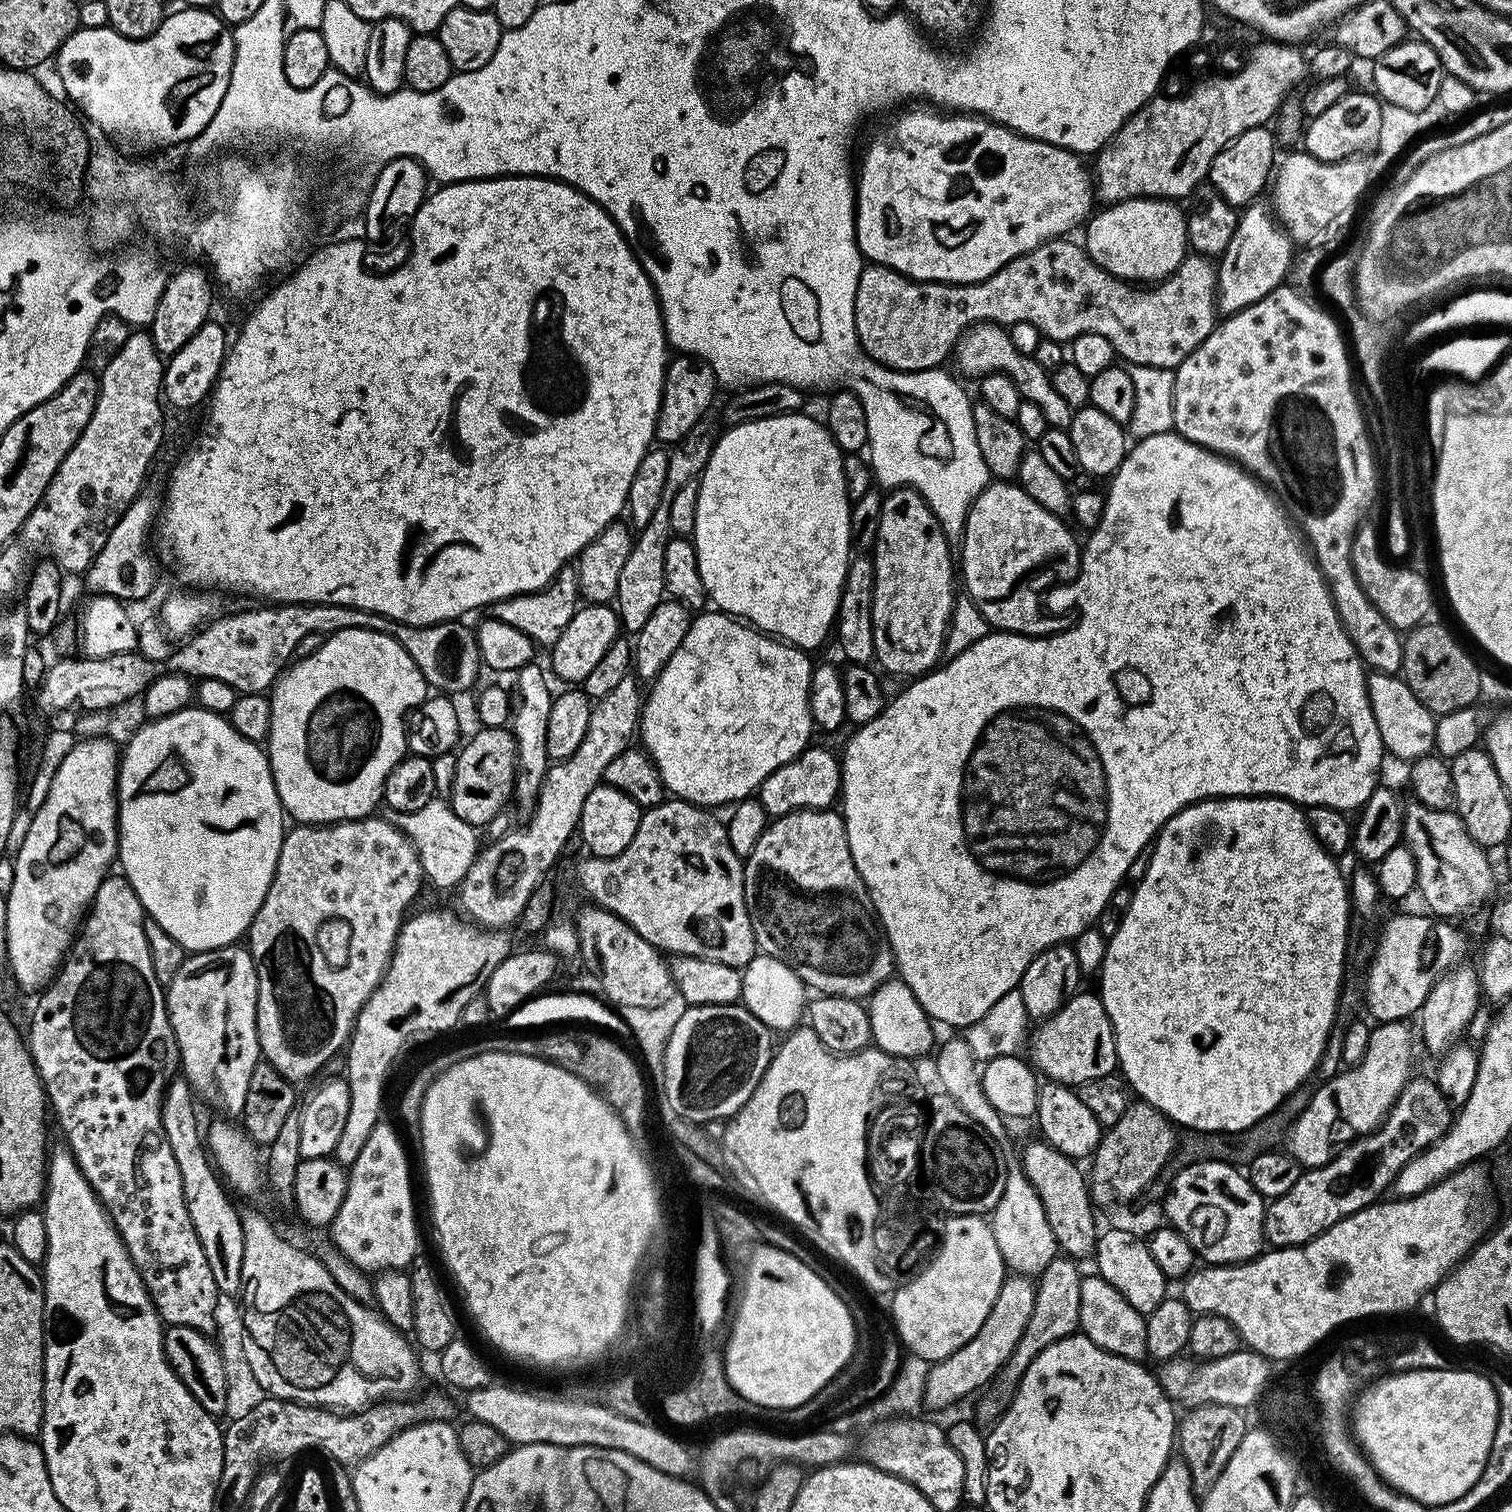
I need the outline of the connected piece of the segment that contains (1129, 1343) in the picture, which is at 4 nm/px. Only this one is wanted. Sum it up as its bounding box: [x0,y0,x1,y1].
[1079,1274,1147,1361]

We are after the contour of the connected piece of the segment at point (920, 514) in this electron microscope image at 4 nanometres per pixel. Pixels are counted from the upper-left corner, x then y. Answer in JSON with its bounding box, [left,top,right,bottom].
[870,488,958,678]

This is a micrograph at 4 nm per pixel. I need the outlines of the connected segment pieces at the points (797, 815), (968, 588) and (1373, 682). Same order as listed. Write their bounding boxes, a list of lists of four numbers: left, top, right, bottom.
[[744,808,894,1001],[958,482,1082,636],[1367,672,1436,762]]

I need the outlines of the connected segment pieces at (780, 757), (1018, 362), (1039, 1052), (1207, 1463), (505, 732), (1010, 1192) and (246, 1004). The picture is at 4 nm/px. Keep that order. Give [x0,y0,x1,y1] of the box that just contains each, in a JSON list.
[[638,610,814,806],[954,322,1073,429],[1031,990,1118,1086],[1178,1404,1246,1490],[450,727,516,826],[990,1155,1059,1276],[166,946,262,1118]]

